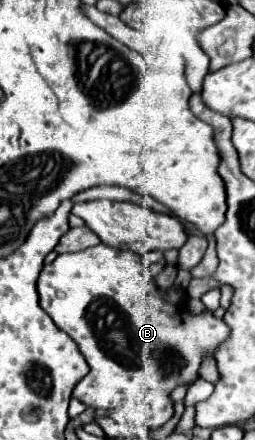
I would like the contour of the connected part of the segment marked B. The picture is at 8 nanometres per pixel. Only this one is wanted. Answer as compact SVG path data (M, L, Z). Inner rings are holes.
M98 244L80 252L60 254L52 264L44 266L38 276L40 308L78 344L78 350L90 366L90 372L72 390L72 396L90 408L122 408L144 390L160 388L172 392L176 386L192 386L200 380L204 358L214 358L218 344L230 336L228 324L210 310L192 314L186 304L168 302L168 292L158 288L154 278L144 274L144 268L140 254Z

